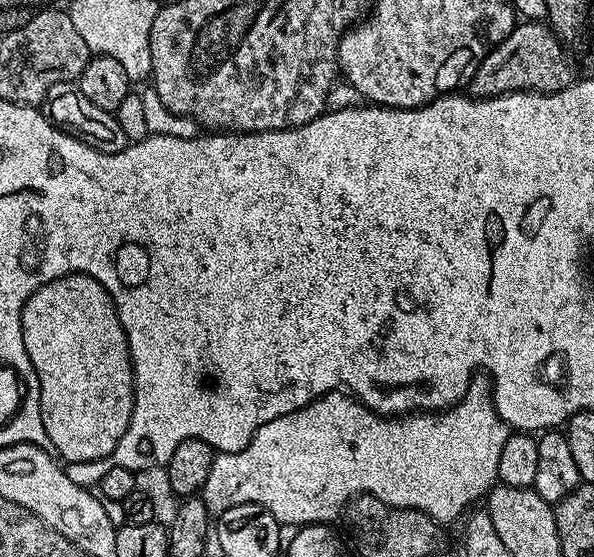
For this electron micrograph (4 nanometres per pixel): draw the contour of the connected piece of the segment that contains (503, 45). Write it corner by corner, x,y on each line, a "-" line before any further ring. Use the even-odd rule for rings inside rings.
518,22
512,31
485,56
470,79
471,97
483,100
506,92
559,92
575,83
574,64
565,52
563,41
546,22

